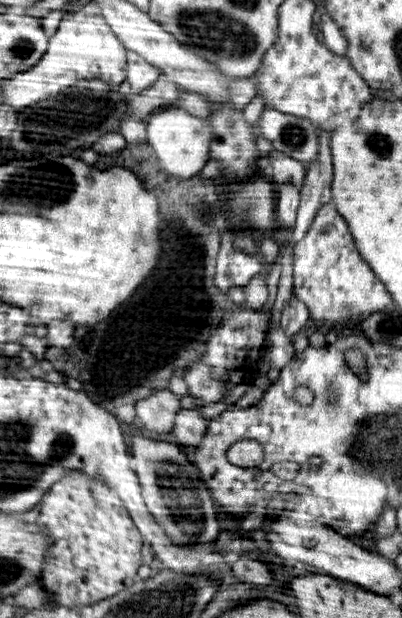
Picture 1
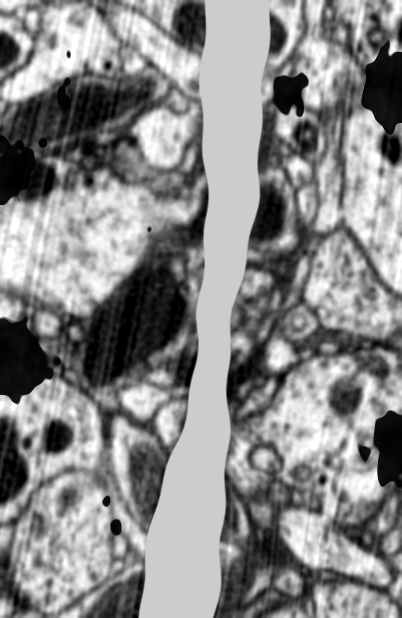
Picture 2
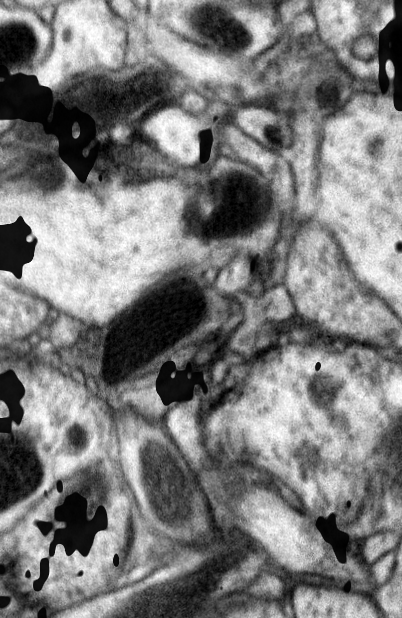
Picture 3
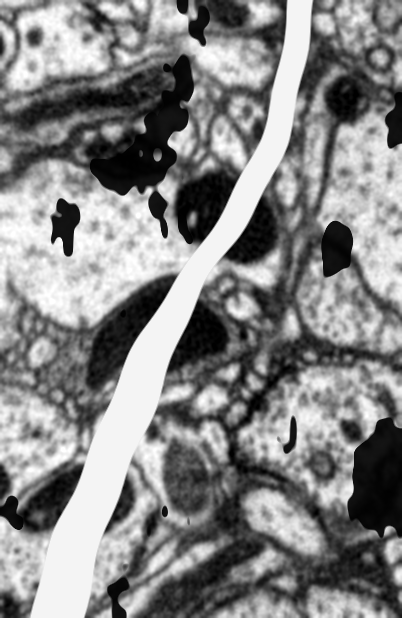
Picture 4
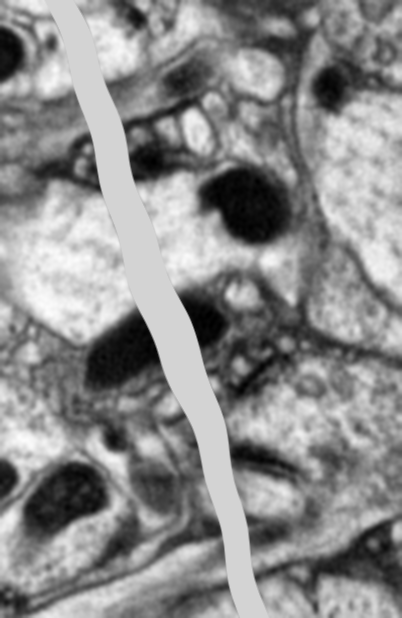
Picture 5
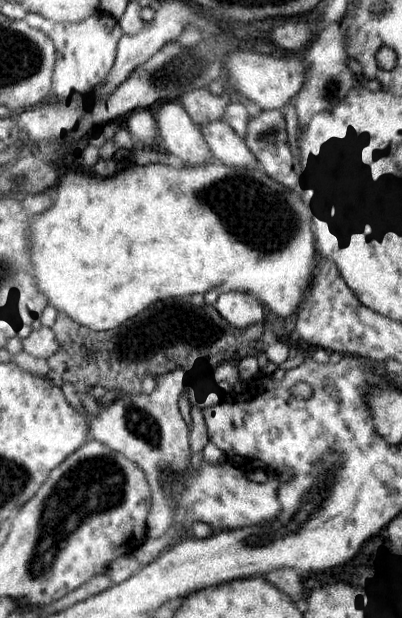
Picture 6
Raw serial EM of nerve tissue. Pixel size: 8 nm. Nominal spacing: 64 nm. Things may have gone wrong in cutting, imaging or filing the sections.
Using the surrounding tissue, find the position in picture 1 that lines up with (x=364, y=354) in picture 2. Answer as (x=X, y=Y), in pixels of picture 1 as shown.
(x=343, y=349)

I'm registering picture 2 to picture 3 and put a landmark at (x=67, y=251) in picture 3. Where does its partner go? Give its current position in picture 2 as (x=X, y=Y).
(x=50, y=250)

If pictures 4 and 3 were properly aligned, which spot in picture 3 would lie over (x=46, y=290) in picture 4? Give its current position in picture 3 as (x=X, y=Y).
(x=54, y=284)

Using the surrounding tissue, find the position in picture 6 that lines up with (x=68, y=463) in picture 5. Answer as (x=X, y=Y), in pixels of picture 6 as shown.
(x=86, y=457)

